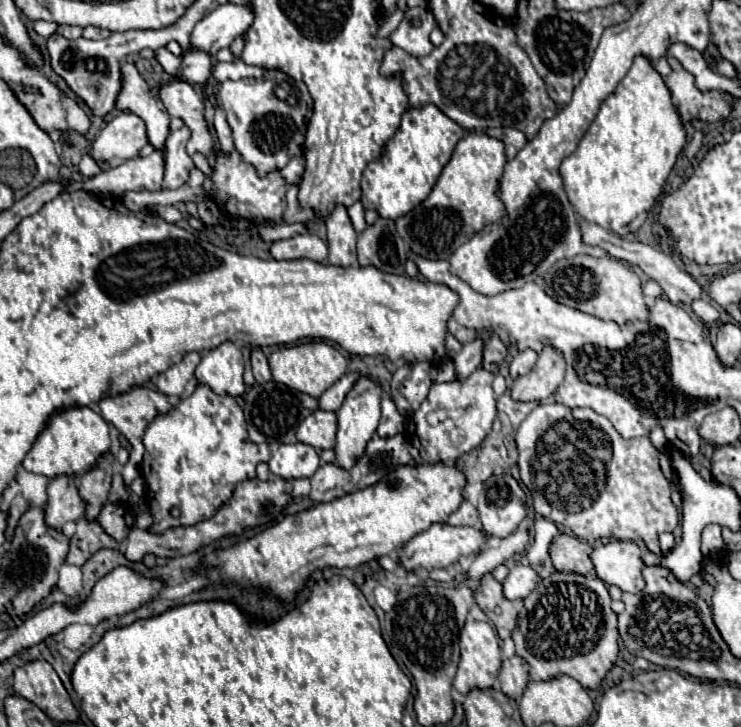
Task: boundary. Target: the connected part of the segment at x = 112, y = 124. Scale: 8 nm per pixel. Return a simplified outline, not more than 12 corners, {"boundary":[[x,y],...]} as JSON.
{"boundary":[[130,111],[108,121],[94,139],[96,161],[138,157],[148,137]]}

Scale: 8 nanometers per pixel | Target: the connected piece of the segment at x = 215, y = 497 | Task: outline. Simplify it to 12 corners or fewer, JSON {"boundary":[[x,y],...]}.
{"boundary":[[198,383],[146,427],[152,533],[256,477],[234,397]]}

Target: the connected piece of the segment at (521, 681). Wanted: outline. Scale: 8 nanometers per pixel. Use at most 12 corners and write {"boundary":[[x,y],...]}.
{"boundary":[[514,655],[502,661],[500,689],[508,697],[522,697],[528,663]]}

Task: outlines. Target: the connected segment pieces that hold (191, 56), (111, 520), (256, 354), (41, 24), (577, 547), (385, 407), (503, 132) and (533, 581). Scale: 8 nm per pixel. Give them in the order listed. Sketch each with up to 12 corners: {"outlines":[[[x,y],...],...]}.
{"outlines":[[[192,51],[182,57],[180,75],[204,83],[212,75],[212,55]],[[114,503],[102,507],[98,521],[116,541],[128,533]],[[252,351],[252,373],[258,383],[272,379],[268,359]],[[36,21],[34,31],[42,37],[54,35],[58,23]],[[558,535],[550,557],[558,571],[592,571],[590,545]],[[382,399],[380,437],[404,433],[404,417],[392,399]],[[514,127],[486,129],[496,139],[502,139],[508,159],[514,159],[518,149],[526,145],[524,133]],[[518,563],[502,583],[508,599],[524,599],[540,577],[530,565]]]}

